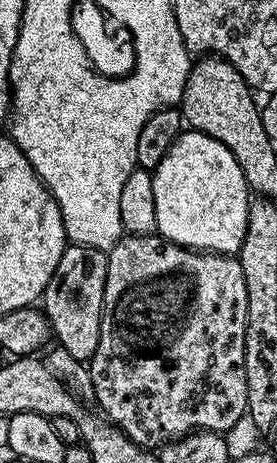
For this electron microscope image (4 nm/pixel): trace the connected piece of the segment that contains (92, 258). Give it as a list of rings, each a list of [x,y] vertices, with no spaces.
[[[67,243],[48,286],[42,292],[40,304],[50,323],[53,339],[56,344],[58,340],[59,346],[74,360],[89,362],[100,342],[106,258],[103,249]]]

